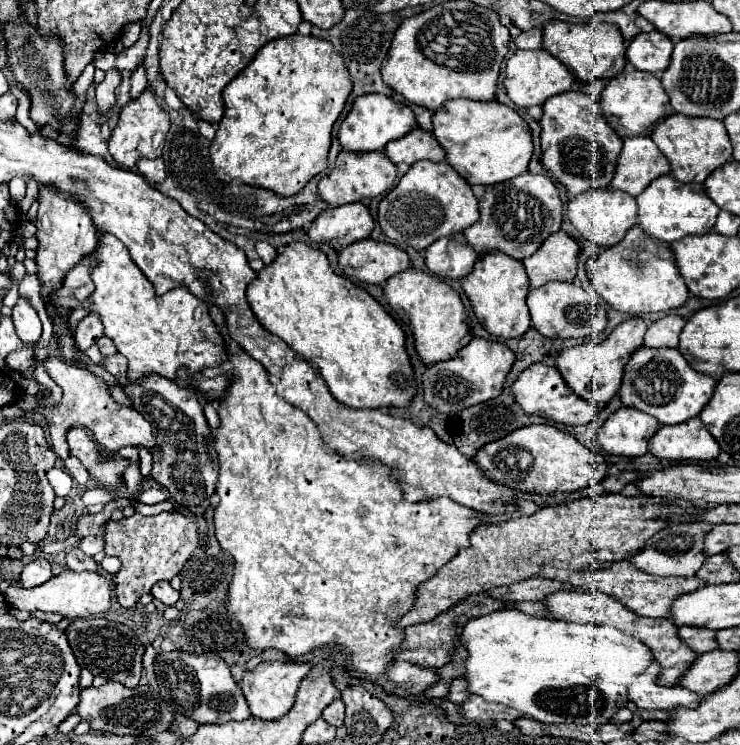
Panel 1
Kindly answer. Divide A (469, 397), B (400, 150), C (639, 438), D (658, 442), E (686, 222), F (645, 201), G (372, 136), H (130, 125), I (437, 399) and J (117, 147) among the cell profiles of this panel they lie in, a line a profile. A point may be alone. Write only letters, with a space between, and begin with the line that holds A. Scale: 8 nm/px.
A I
B
C
D
E F
G
H J

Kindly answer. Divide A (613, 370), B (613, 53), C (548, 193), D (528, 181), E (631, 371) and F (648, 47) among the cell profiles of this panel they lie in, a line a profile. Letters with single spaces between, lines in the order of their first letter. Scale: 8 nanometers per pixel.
A
B
C D
E
F

